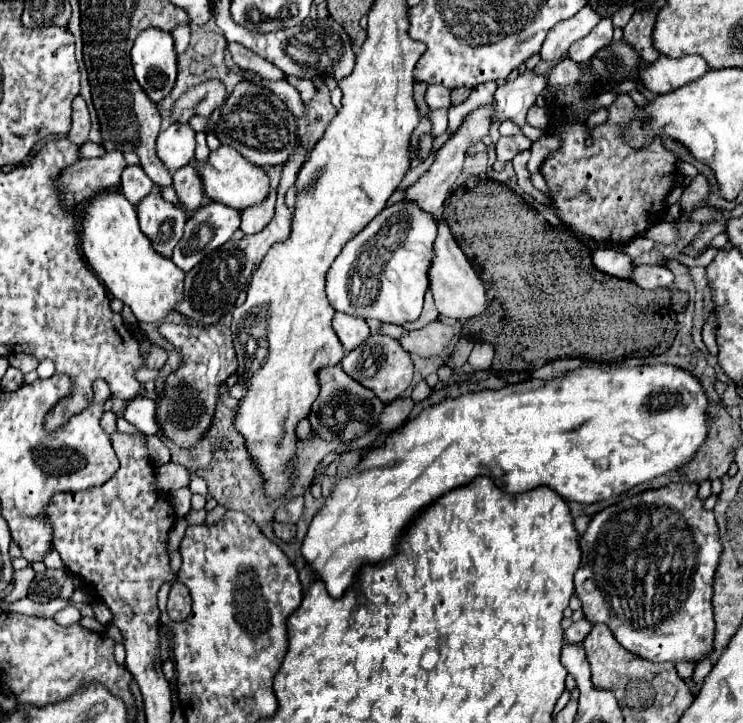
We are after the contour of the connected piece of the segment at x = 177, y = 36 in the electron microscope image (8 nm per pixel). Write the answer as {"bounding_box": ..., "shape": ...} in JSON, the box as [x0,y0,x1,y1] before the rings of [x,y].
{"bounding_box":[171,24,191,52],"shape":[[[179,24],[179,26],[171,32],[171,36],[173,36],[173,40],[175,40],[177,52],[183,52],[183,50],[189,46],[189,36],[191,36],[189,24]]]}

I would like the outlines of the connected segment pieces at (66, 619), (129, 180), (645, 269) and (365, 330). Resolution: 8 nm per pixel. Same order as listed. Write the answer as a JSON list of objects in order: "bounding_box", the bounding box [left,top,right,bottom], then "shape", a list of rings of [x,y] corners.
[{"bounding_box":[53,606,81,626],"shape":[[[65,606],[65,608],[59,610],[53,618],[55,618],[55,622],[61,624],[61,626],[71,626],[71,624],[75,624],[75,622],[81,620],[81,614],[79,614],[79,610],[77,610],[75,606]]]},{"bounding_box":[121,166,153,206],"shape":[[[127,166],[121,176],[121,192],[125,198],[137,206],[153,190],[151,178],[143,172],[141,166]]]},{"bounding_box":[631,264,673,290],"shape":[[[637,264],[637,266],[633,266],[631,280],[639,288],[653,290],[653,288],[667,288],[667,286],[671,286],[673,284],[673,274],[665,266],[645,266],[645,264]]]},{"bounding_box":[333,312,369,352],"shape":[[[339,312],[333,316],[333,330],[347,352],[357,348],[369,336],[369,326],[363,318],[355,318]]]}]

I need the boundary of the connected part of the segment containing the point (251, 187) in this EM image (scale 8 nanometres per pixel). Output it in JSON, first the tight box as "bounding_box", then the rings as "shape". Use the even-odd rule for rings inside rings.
{"bounding_box":[195,146,269,208],"shape":[[[219,146],[215,152],[209,154],[205,162],[195,162],[195,168],[199,172],[205,196],[209,200],[217,200],[233,208],[257,206],[265,200],[265,194],[269,190],[267,174],[259,166],[253,166],[243,156],[239,156],[239,152],[231,146]]]}

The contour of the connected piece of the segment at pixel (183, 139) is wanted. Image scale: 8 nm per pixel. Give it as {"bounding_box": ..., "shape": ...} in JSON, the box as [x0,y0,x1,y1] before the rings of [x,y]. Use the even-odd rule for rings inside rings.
{"bounding_box":[157,124,195,172],"shape":[[[171,124],[157,136],[159,160],[175,172],[195,160],[195,132],[189,124]]]}

